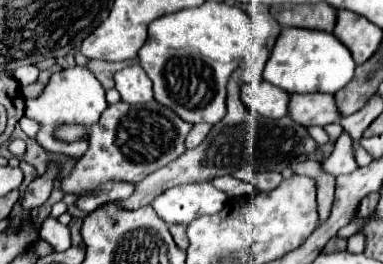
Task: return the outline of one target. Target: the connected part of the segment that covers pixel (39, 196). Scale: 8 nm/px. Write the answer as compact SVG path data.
M51 165L49 171L43 177L37 177L35 181L31 181L27 185L27 189L25 189L25 195L21 197L21 207L23 209L37 209L37 207L41 207L47 201L49 193L51 193L55 175L57 175L57 167Z

